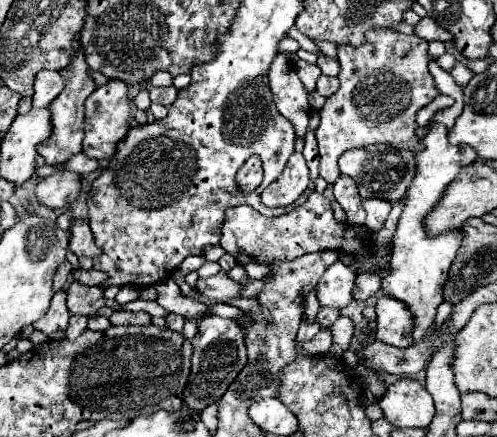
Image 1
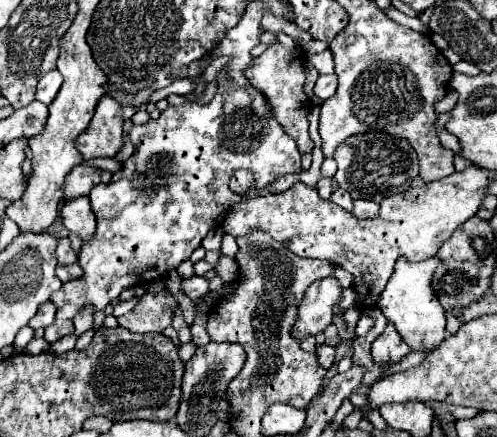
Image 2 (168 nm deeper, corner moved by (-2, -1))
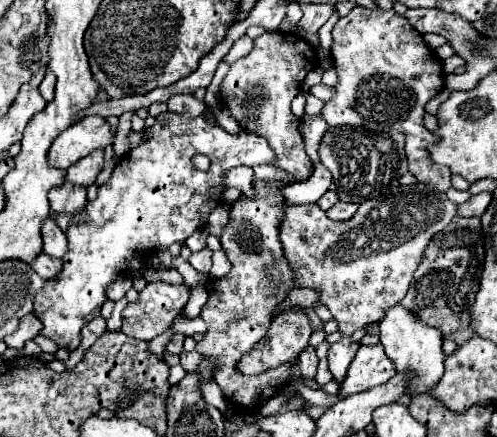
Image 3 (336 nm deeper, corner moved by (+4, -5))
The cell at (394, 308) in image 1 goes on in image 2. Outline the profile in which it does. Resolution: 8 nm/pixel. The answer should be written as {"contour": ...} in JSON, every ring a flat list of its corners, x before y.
{"contour":[[388,323,386,331,372,343,372,355,376,365,394,365,400,363,410,353,410,347,400,339,392,323]]}

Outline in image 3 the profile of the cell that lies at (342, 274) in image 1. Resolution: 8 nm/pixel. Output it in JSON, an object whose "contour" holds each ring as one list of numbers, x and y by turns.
{"contour":[[292,307,292,309,286,309,278,315,274,315,274,321,268,329,268,335,266,339,262,339,260,343,254,345,252,353,244,355,242,361,238,363,238,371,244,373,244,375,258,375,258,373,264,373,268,369,274,369,282,363,288,363,288,361,296,361,300,351,308,347,308,341,310,341,310,335,312,335,312,321,308,317,308,313,302,309,302,307]]}

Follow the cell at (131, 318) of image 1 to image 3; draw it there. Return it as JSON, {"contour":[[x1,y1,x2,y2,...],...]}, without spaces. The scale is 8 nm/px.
{"contour":[[164,281,148,283,140,291,138,301,126,305,126,309,122,311,122,329,120,331,134,339,150,341,172,325,172,321,180,315,180,311,184,309,188,299,190,299,190,289,186,285,172,285,172,283,164,283]]}

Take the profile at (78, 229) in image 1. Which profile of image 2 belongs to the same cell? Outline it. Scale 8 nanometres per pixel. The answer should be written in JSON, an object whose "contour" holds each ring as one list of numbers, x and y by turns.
{"contour":[[88,197,64,201,64,205,60,209,60,217,68,231,78,233,84,241,92,239,92,233,96,229,96,215,90,209]]}

